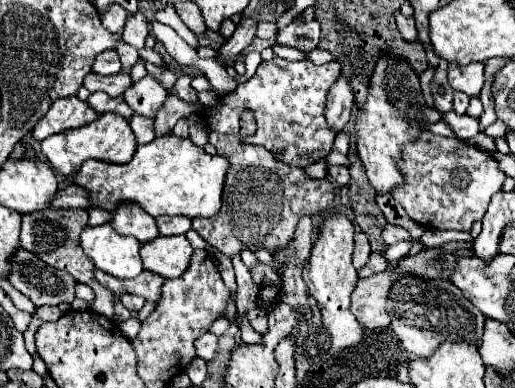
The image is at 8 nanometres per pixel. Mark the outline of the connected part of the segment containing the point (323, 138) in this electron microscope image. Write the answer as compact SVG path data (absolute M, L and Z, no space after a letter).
M274 58L270 62L262 62L256 70L256 74L246 80L244 84L238 84L238 88L230 94L224 96L224 104L218 104L218 110L206 118L208 128L222 132L222 134L234 134L238 136L240 132L240 116L244 110L258 110L258 128L252 136L244 136L242 140L248 144L260 144L272 152L276 152L278 160L284 160L286 164L294 164L300 168L306 168L308 164L314 164L316 160L324 160L328 152L332 150L336 134L330 132L326 120L324 120L324 106L326 106L326 96L328 90L336 84L340 78L340 64L338 62L328 62L322 66L316 66L308 60L302 62L288 62L282 58Z

